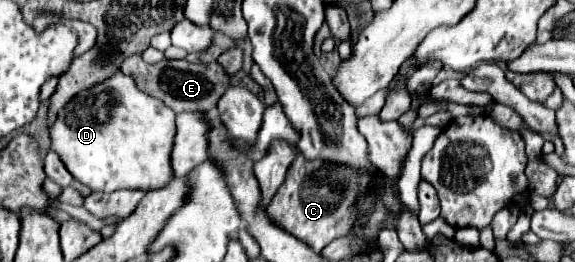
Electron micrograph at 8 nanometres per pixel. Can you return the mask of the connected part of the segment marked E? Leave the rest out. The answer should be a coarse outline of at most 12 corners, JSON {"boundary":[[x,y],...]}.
{"boundary":[[129,57],[121,73],[175,113],[213,111],[231,77],[213,63]]}

